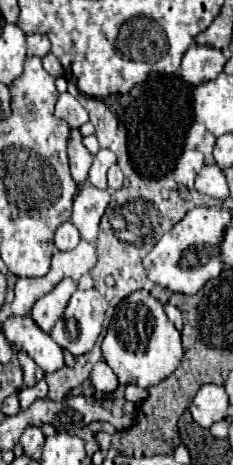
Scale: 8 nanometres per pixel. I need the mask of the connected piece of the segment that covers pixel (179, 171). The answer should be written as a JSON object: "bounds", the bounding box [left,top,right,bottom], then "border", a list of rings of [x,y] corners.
{"bounds":[174,149,204,189],"border":[[[192,149],[192,151],[184,151],[184,155],[180,157],[176,169],[174,169],[174,179],[180,185],[186,185],[188,189],[194,187],[194,177],[200,171],[200,167],[204,165],[204,157],[200,151]]]}

